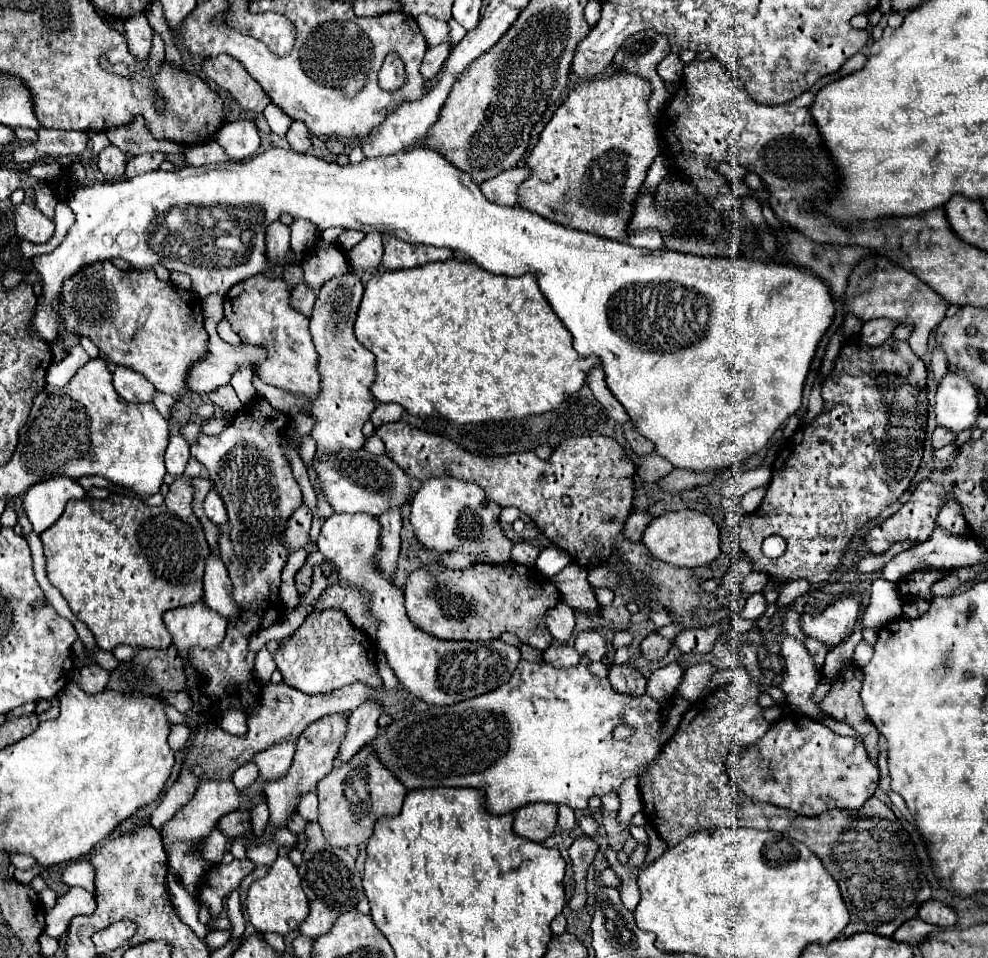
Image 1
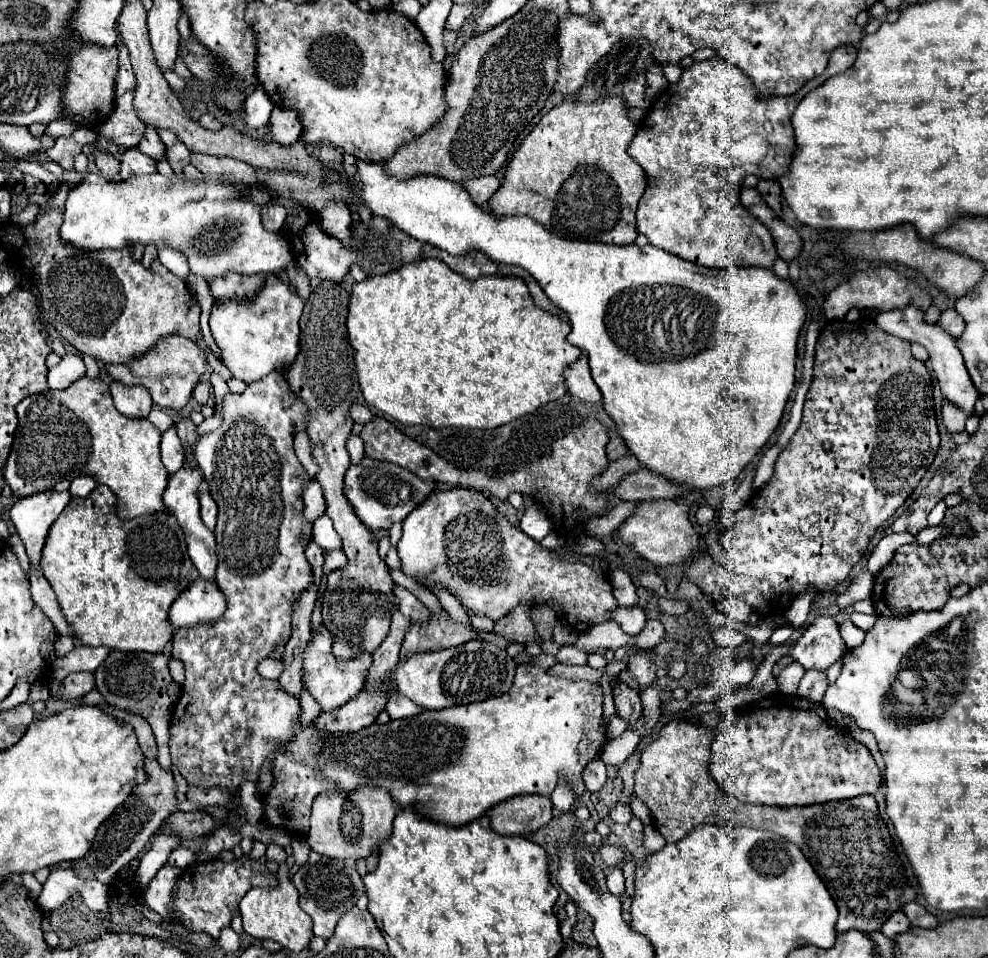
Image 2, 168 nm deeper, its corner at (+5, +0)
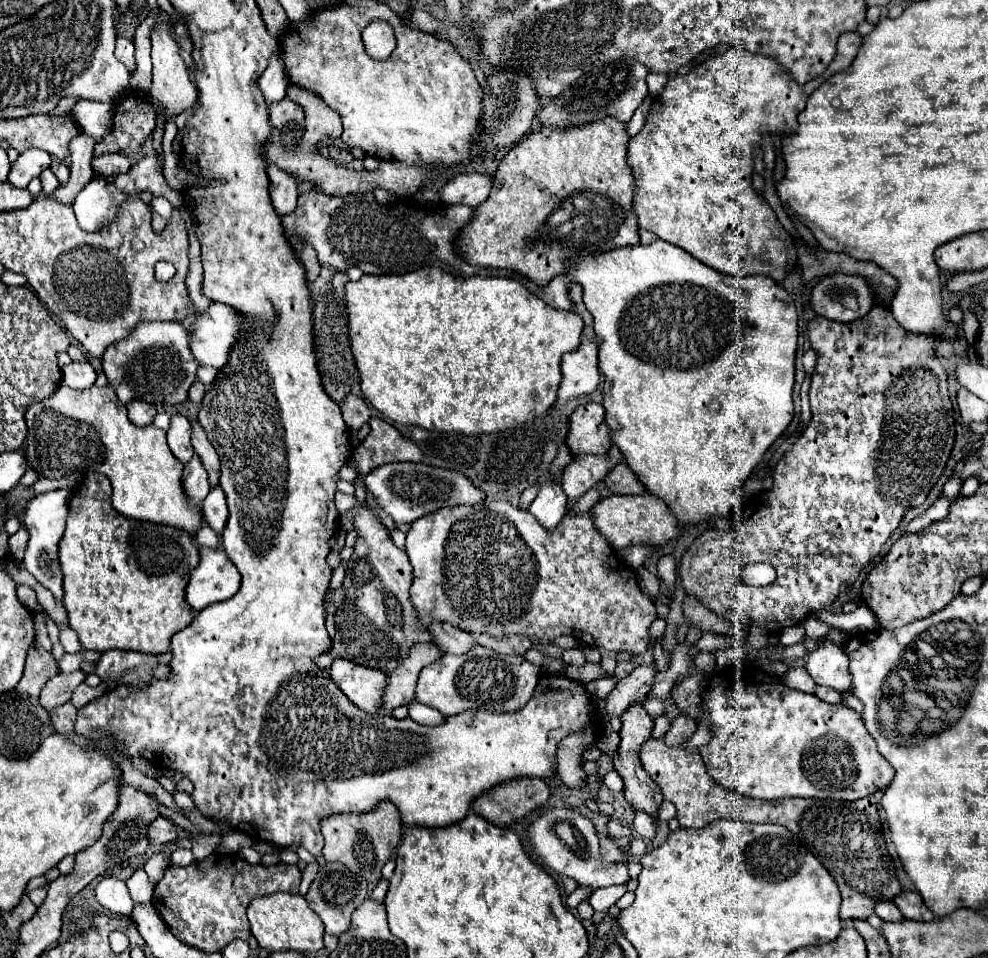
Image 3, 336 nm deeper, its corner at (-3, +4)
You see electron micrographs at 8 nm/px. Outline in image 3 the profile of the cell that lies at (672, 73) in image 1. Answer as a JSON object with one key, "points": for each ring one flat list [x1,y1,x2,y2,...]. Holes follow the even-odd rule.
{"points":[[651,72,651,74,647,76,649,94,651,94,651,96,661,94,661,90,665,88,665,82,667,82,667,74,661,74,661,72]]}

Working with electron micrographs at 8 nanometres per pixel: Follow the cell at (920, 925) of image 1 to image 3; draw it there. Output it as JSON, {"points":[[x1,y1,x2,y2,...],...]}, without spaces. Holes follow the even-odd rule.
{"points":[[881,900,881,902,877,902,877,906,875,906,875,912,881,916,881,920,893,920,893,922,901,922,903,920,903,916,901,916,901,912,897,910,897,906,891,902,891,900]]}

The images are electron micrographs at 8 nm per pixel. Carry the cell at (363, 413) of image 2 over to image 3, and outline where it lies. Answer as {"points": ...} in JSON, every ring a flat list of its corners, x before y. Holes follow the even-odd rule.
{"points":[[347,394,341,402,341,412,343,412,343,420,351,430,359,430,363,424,369,422,371,418,371,410,369,406,363,402,363,398,355,396,355,394]]}

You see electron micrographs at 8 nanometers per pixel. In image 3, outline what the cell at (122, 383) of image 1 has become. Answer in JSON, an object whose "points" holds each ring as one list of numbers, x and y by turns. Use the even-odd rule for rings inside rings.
{"points":[[139,400,129,402,127,410,129,410,129,420,135,426,149,426,153,422,155,414,157,414,157,410,151,404,145,404,145,402,139,402]]}

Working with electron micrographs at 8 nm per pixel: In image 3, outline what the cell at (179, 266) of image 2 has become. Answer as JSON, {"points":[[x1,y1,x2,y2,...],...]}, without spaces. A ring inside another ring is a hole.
{"points":[[153,196,153,200,151,200,151,208,157,212,157,214,161,214,163,218,171,218,171,212,173,212,173,206,171,206,171,202,165,198,165,196]]}

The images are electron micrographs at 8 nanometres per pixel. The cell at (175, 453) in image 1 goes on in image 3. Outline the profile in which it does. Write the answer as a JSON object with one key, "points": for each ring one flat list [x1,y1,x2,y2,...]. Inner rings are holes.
{"points":[[175,414,171,420,171,426,167,430,167,444,169,444,171,452,175,454,175,458,181,460,183,464,189,462,189,458,193,456,193,446,189,440,191,440,189,422,185,422,185,418,181,414]]}

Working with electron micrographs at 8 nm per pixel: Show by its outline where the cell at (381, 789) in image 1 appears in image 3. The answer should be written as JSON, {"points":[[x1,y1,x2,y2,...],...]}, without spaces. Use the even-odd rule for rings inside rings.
{"points":[[381,802,377,810,365,814,335,814,321,822,321,832,325,836,323,856,329,862,341,862,351,872,361,874,367,882,377,884,381,880,381,868,391,858,393,850,401,840,401,818,399,810,391,802]]}

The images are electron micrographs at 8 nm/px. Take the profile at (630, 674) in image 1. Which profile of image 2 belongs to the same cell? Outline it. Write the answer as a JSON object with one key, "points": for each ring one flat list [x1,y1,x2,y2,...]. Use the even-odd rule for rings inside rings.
{"points":[[617,682,613,686,613,698,615,698,615,708,617,714,625,720,637,720,643,712,643,704,639,698,639,692,623,682]]}

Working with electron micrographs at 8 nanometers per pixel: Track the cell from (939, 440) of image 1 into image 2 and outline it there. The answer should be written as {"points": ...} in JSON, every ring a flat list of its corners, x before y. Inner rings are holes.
{"points":[[943,402,941,418,943,418,943,426,945,426,945,430,947,430,949,434,965,430,965,420,967,420,967,416,961,414,961,410,957,410,955,406,949,406,949,402]]}

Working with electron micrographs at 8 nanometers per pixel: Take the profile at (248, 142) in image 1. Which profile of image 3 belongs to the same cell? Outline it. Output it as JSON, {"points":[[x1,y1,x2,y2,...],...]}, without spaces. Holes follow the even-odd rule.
{"points":[[277,50,273,54,273,58,269,60,269,66,265,68,265,72,259,78,259,88,263,90,267,104,273,104,285,96,285,92,289,88,289,78,285,74,285,62,281,58,281,50]]}

